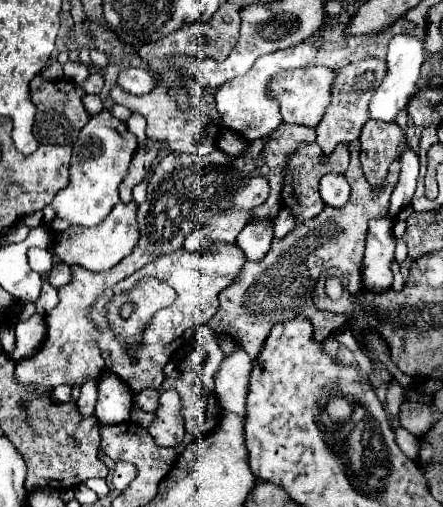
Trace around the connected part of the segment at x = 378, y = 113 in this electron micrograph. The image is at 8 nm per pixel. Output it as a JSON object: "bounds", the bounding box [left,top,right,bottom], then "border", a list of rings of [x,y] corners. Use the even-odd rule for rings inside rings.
{"bounds":[369,35,423,123],"border":[[[395,35],[389,41],[387,75],[383,77],[377,93],[371,97],[371,103],[369,103],[371,119],[379,119],[385,123],[393,123],[397,119],[399,111],[403,111],[413,99],[413,95],[417,93],[415,85],[421,77],[421,65],[423,65],[423,43],[421,41],[417,41],[413,35]]]}

